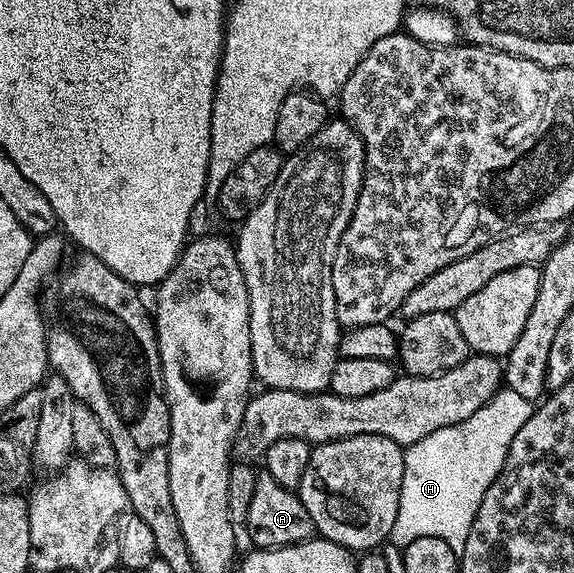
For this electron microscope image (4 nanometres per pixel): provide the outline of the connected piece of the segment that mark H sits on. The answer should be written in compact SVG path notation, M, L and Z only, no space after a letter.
M501 388L486 402L469 420L461 420L452 426L437 428L437 432L429 432L412 446L406 447L403 463L405 472L401 476L401 496L397 508L397 520L393 520L390 545L400 548L413 544L421 536L437 536L453 548L453 552L462 555L465 540L469 540L469 528L473 528L473 520L477 516L477 508L481 508L481 500L485 500L485 492L497 480L502 472L505 460L509 456L509 448L513 444L513 436L521 432L521 424L529 420L533 403L525 400L525 396L517 396L517 392Z

